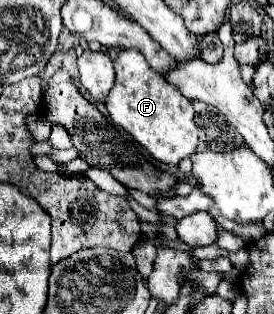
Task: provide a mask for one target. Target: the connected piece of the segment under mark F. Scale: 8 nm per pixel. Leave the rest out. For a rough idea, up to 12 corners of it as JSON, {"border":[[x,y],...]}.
{"border":[[120,52],[114,124],[178,166],[198,144],[194,108],[140,52]]}

